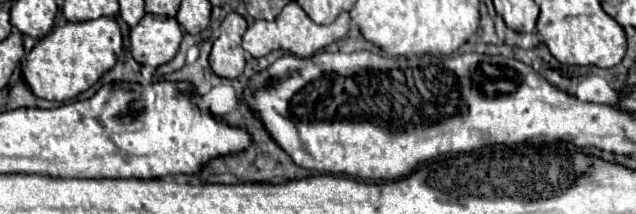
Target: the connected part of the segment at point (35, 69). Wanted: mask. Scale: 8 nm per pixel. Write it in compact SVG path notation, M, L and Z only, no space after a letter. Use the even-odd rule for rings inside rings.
M99 17L83 23L65 23L45 35L25 56L22 74L31 91L49 101L73 99L87 91L109 71L123 51L119 23L113 17Z

